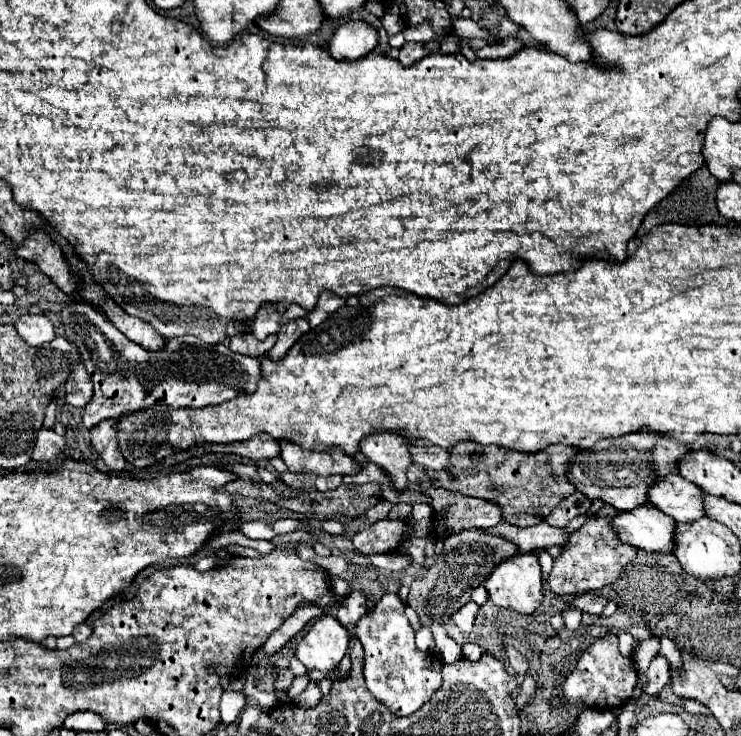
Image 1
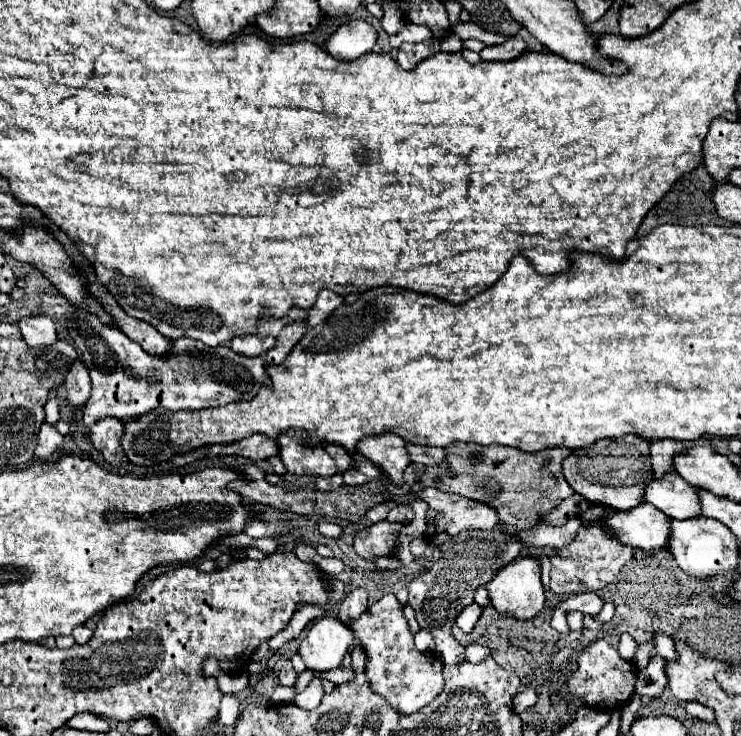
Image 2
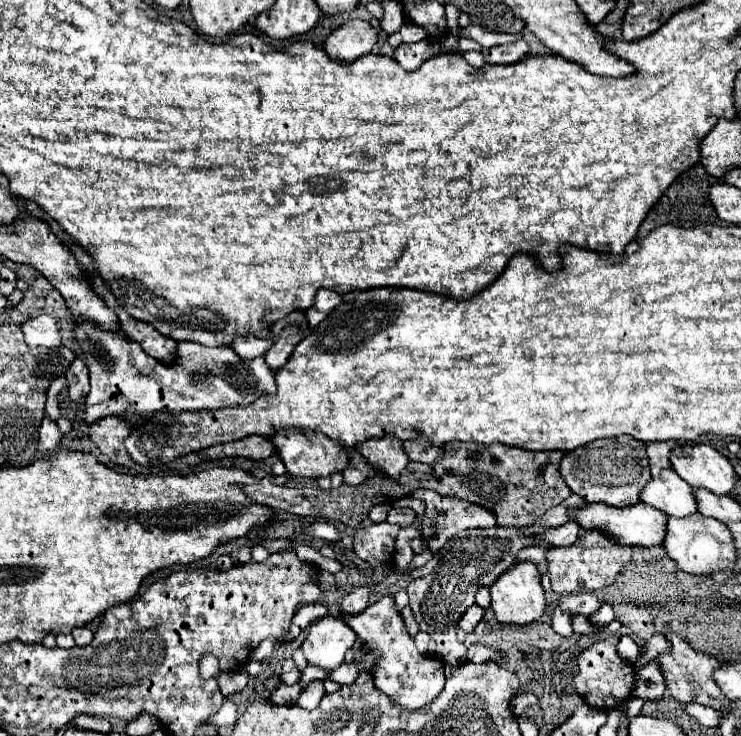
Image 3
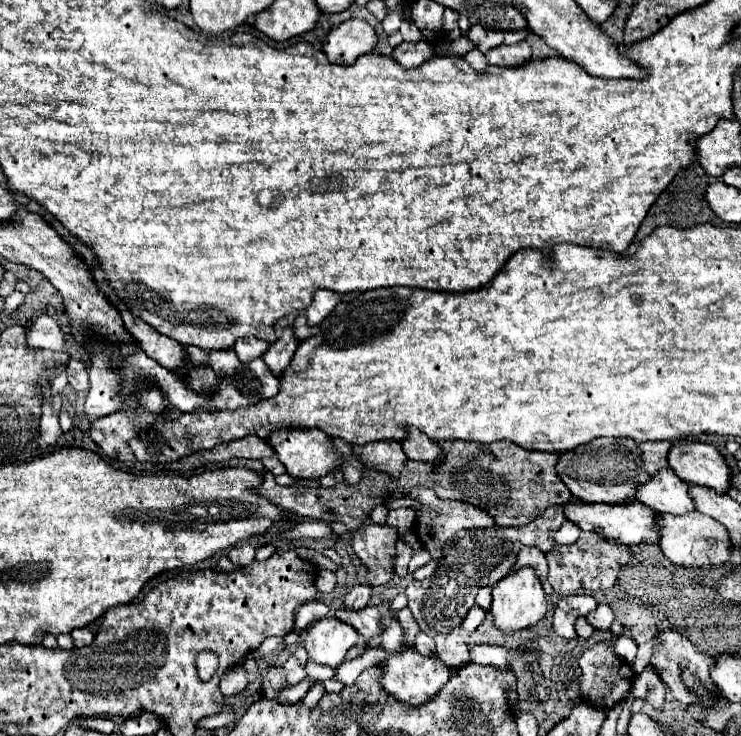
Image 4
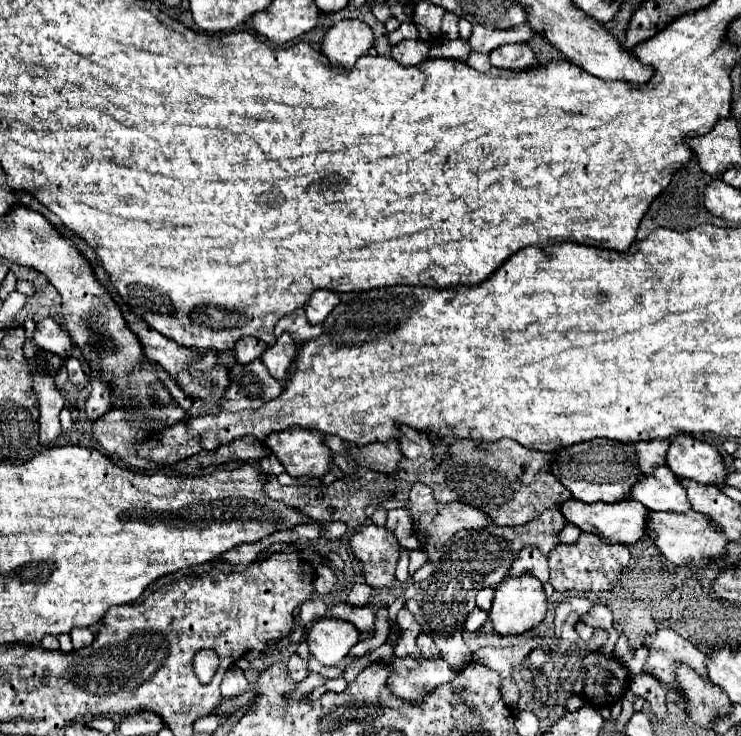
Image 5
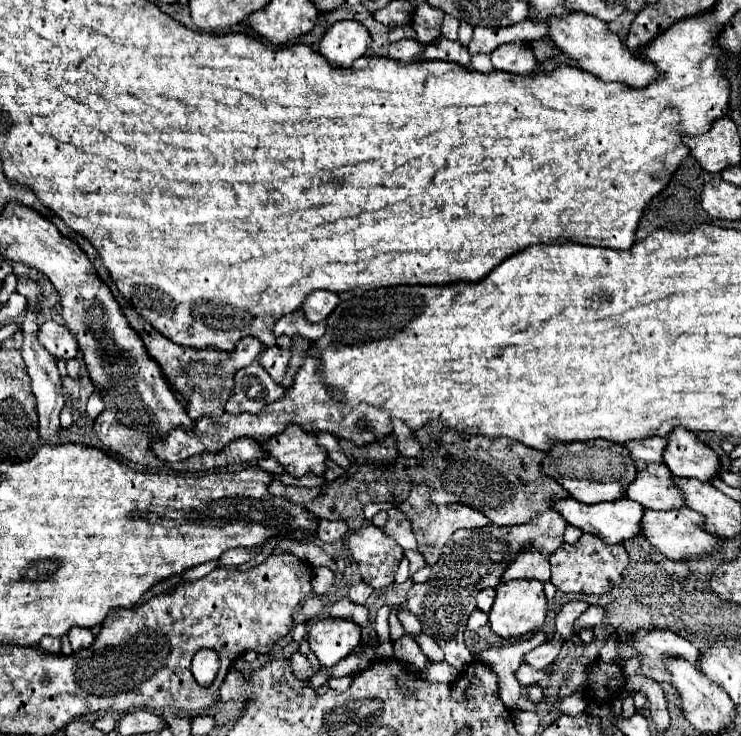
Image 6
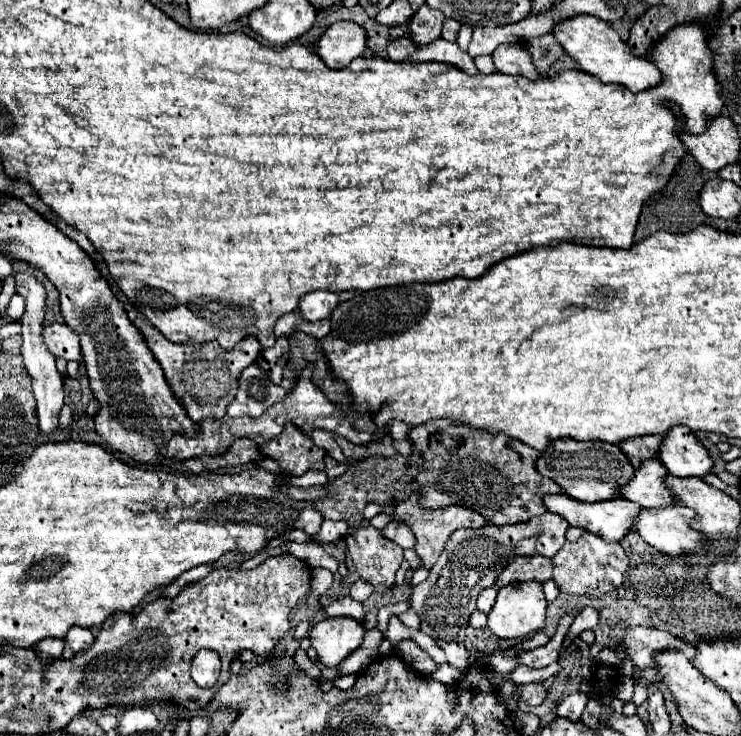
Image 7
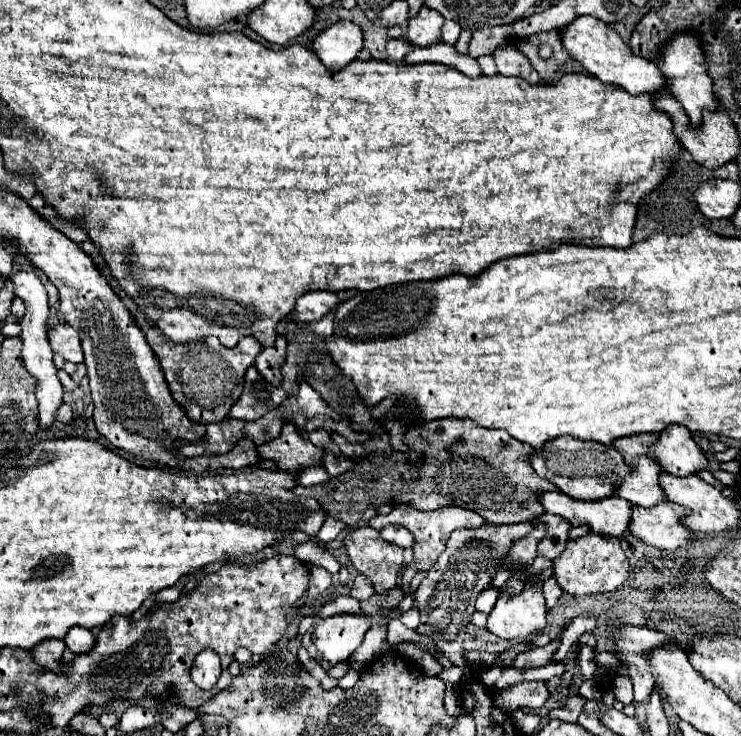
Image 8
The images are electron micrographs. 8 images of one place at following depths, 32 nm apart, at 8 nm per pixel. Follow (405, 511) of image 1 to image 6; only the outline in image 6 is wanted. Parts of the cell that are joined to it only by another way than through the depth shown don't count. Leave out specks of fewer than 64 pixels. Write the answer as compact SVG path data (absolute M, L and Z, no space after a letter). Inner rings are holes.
M396 508L388 510L388 522L384 526L384 532L388 532L404 550L416 550L418 546L408 516Z

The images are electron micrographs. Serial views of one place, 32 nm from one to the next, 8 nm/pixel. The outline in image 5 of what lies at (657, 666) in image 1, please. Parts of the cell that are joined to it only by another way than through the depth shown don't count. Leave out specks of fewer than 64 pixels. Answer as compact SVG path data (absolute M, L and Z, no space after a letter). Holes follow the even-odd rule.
M650 672L636 674L632 676L632 684L628 688L634 696L644 698L658 718L666 718L666 690L656 676Z

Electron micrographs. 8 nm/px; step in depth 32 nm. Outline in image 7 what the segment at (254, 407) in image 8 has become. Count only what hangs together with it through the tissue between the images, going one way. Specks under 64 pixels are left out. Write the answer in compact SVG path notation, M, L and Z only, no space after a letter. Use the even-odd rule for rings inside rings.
M254 362L248 368L240 372L238 378L238 394L228 404L230 416L260 416L264 408L272 406L274 402L280 402L286 396L286 390L282 386L276 386L264 370Z

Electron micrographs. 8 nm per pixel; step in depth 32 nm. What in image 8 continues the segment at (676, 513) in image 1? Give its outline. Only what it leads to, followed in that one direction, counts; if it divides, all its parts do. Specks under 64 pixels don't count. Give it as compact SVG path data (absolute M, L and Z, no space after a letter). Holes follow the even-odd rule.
M640 458L636 460L636 466L632 468L632 472L626 476L626 482L620 484L620 488L616 488L616 494L644 508L652 508L660 502L666 502L668 498L658 480L660 474L662 474L662 468L658 462Z

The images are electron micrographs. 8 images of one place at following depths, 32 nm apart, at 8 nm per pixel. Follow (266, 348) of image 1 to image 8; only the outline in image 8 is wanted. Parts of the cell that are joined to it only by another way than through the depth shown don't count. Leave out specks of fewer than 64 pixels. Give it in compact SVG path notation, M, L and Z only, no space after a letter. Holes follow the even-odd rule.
M134 310L132 318L138 324L138 328L144 332L152 352L160 360L172 396L186 410L188 418L200 424L220 422L222 418L226 418L232 400L236 400L236 396L240 394L240 380L244 380L246 368L254 364L256 356L262 350L260 342L254 336L244 336L234 348L224 348L214 338L176 344L168 340L140 310Z

